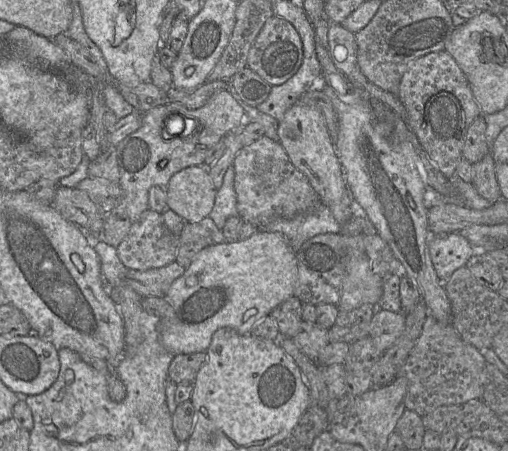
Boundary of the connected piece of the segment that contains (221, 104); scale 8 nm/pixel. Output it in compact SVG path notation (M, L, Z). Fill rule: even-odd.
M229 90L215 93L204 106L197 109L188 109L181 103L170 102L144 112L141 127L125 137L117 146L119 184L123 190L120 205L126 208L131 222L137 221L140 215L149 209L149 189L152 186L166 188L170 178L178 171L189 166L205 164L208 150L230 131L240 130L244 121L244 108ZM173 114L195 119L198 127L187 137L169 137L165 125L167 127L166 121Z

